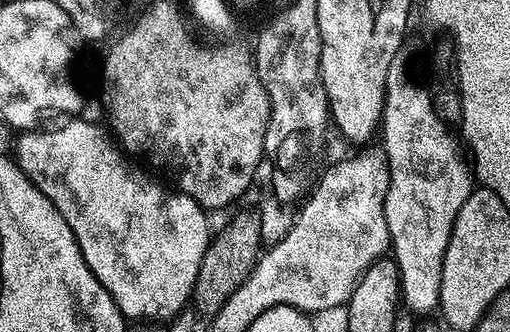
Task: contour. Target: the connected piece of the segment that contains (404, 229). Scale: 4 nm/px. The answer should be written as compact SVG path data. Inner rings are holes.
M404 53L397 54L391 68L387 68L379 138L385 141L383 149L389 165L385 215L391 257L399 268L404 309L417 315L438 309L443 256L455 216L459 216L459 208L467 204L467 196L475 189L475 178L459 142L457 147L449 135L452 133L435 112L432 93L413 83L405 57Z

